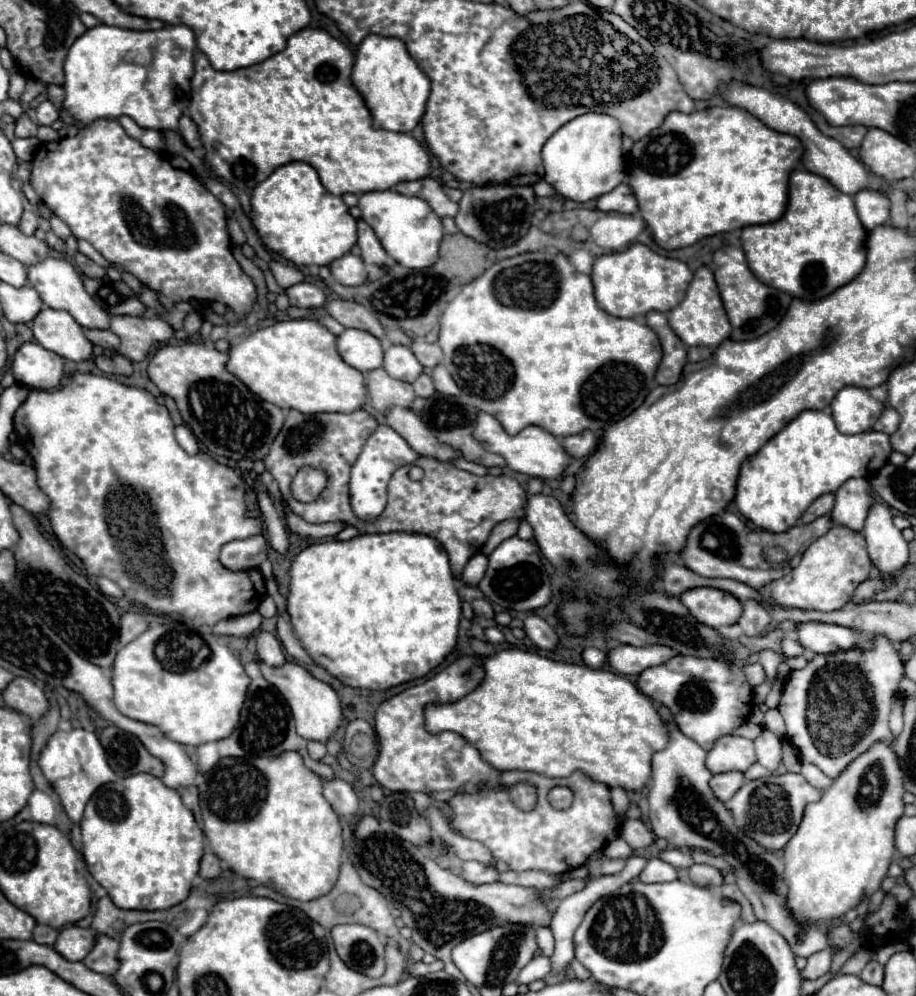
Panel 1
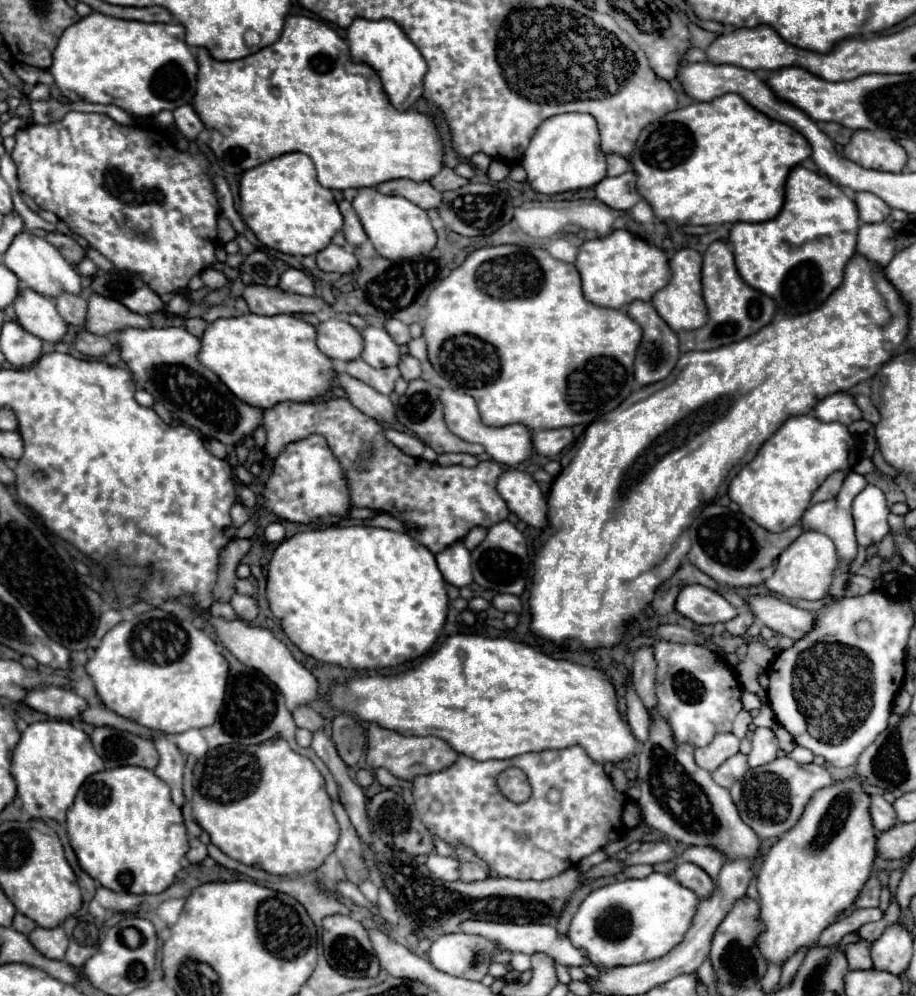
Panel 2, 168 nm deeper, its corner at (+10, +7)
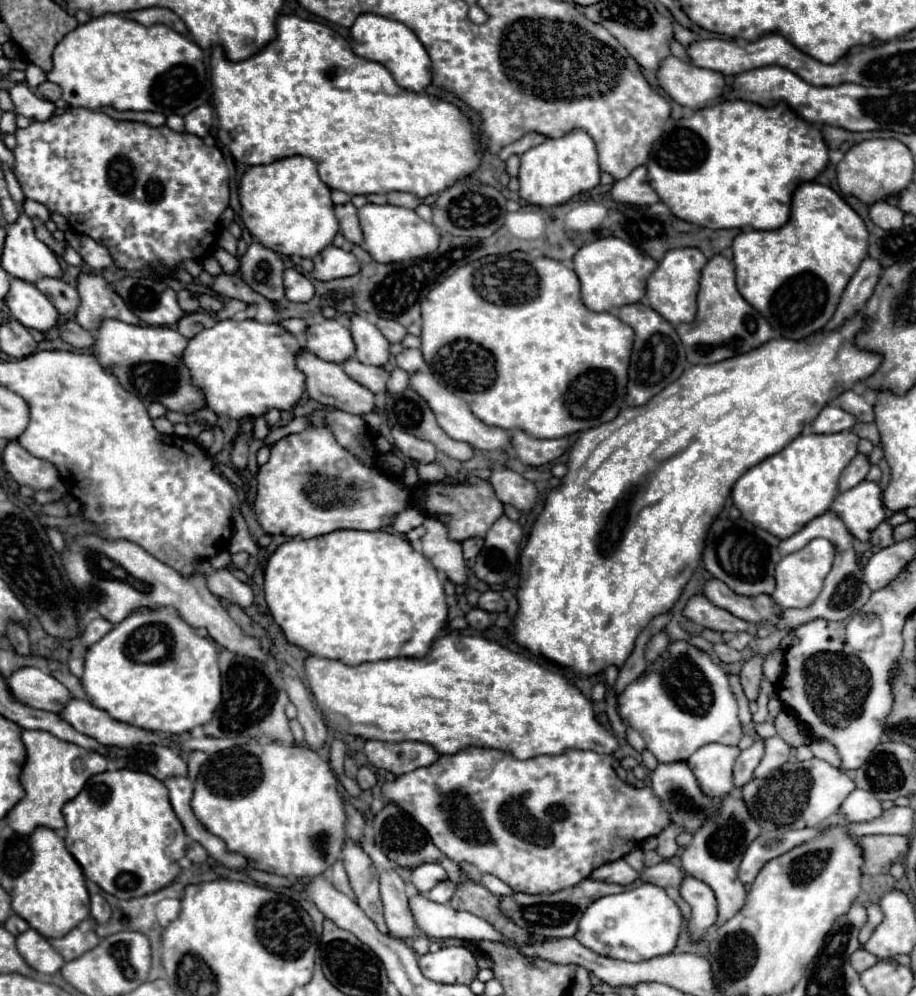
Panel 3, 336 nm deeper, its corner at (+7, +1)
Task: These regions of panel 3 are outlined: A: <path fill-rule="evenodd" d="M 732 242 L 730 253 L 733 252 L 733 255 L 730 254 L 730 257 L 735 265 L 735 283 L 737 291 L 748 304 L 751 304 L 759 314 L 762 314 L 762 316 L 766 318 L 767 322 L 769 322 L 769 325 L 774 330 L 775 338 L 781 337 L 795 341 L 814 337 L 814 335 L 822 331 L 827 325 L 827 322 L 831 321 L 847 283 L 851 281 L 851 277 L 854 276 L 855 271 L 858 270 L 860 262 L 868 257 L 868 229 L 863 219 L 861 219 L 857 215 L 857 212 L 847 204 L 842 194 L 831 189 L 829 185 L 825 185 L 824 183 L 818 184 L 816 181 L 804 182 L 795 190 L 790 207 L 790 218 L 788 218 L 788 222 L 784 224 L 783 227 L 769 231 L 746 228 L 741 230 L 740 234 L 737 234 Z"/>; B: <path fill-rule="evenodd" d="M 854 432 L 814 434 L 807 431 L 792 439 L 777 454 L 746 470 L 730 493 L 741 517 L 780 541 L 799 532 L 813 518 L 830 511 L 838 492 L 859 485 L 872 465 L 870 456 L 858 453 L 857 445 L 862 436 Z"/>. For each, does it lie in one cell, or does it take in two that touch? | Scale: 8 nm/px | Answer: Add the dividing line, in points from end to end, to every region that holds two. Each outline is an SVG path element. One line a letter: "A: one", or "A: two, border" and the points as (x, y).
A: one
B: two, border (858, 453), (842, 470), (838, 479), (838, 491)

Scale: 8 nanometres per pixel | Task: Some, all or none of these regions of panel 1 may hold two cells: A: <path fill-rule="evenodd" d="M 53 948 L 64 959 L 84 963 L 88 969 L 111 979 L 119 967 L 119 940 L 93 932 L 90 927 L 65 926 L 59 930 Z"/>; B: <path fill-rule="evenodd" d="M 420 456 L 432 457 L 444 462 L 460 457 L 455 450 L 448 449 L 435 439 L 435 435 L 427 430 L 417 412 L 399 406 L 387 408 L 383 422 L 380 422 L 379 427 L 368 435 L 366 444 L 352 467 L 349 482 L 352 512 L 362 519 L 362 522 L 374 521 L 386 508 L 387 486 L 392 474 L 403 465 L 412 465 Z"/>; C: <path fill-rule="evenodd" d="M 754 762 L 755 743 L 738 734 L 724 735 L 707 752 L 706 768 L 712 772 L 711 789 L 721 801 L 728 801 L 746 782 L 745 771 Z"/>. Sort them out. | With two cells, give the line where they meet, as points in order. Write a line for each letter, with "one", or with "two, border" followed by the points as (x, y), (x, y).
A: two, border (97, 933), (94, 937), (93, 945), (81, 962)
B: two, border (382, 422), (391, 426), (420, 455)
C: two, border (744, 772), (741, 770), (730, 770), (713, 774)

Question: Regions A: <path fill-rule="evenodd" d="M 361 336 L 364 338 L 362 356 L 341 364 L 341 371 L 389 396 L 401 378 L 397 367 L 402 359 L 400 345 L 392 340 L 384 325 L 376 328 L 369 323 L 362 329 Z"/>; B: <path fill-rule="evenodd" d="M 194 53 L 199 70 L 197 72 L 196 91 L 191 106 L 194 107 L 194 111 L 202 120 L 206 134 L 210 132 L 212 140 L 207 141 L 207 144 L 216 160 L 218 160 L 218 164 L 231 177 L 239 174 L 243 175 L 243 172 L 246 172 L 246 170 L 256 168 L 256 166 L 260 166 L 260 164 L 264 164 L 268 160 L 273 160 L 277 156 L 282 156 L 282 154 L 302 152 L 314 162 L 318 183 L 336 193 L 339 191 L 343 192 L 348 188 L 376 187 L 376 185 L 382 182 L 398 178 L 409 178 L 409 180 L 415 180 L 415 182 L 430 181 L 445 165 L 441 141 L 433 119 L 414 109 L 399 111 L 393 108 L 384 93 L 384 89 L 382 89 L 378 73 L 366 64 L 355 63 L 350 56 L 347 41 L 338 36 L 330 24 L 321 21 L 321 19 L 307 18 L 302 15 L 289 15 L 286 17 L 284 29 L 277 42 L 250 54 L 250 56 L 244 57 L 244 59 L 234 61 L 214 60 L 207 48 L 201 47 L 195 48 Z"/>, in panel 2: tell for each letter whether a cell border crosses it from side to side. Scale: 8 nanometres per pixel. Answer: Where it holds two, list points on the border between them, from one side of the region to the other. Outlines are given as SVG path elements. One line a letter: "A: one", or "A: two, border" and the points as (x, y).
A: two, border (361, 356), (373, 367), (379, 368), (389, 365), (396, 367)
B: one

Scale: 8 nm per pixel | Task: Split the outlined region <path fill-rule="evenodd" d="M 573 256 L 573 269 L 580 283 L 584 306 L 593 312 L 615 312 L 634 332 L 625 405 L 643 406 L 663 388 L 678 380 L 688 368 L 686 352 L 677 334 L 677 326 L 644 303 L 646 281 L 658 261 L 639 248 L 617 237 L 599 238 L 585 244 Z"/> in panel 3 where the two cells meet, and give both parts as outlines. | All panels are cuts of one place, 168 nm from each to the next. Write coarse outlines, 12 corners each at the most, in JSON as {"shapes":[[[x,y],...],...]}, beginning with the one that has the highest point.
{"shapes":[[[617,237],[573,256],[584,306],[643,302],[658,261]],[[644,302],[615,310],[634,332],[625,405],[688,368],[677,326]]]}

